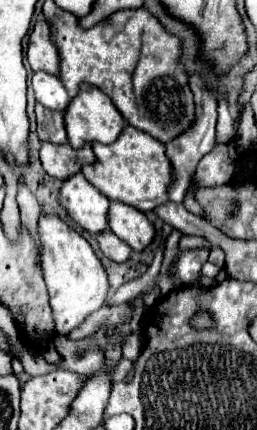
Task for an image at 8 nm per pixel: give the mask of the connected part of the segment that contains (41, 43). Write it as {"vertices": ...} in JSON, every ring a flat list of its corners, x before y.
{"vertices":[[42,18,36,22,30,42,28,42,28,60,34,72,42,70,48,74,58,76,60,72,60,54,56,44,52,42,52,28,50,24]]}

